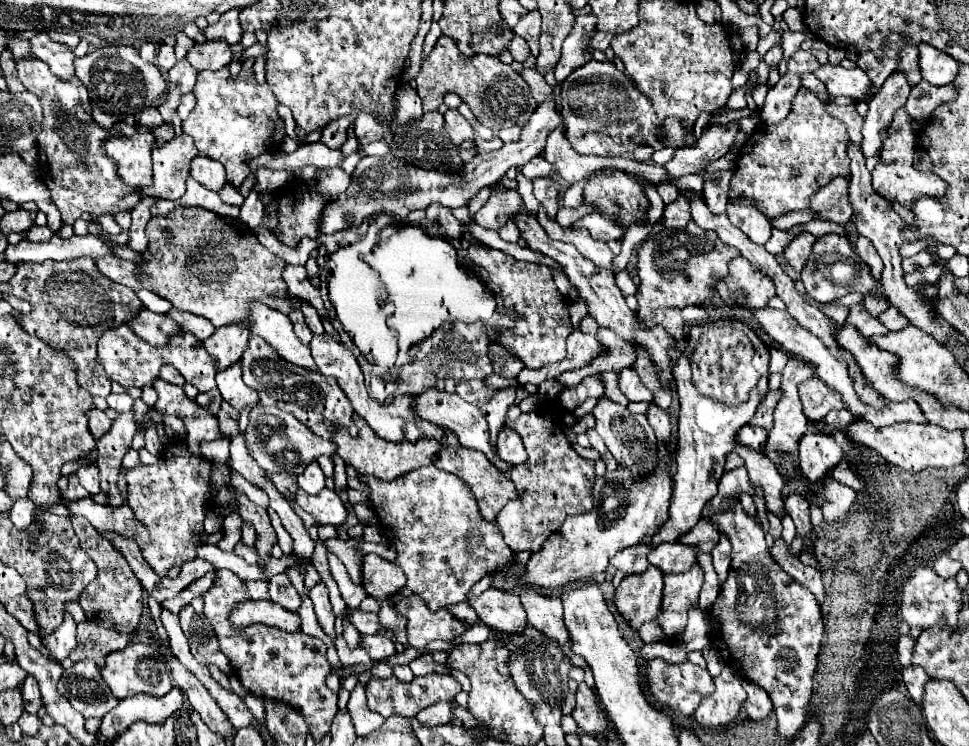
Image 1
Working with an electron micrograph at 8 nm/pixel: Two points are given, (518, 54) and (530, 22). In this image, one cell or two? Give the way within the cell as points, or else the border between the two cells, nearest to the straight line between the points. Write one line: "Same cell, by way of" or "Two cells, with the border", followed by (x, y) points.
Two cells, with the border (514, 35), (520, 36), (521, 38), (525, 39), (525, 42), (527, 42), (528, 47), (530, 48), (531, 55)

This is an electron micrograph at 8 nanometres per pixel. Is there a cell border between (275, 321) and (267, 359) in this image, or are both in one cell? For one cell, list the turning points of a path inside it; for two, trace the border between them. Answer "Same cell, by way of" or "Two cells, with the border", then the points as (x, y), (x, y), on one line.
Two cells, with the border (251, 335), (263, 337), (263, 340), (287, 362), (318, 371)

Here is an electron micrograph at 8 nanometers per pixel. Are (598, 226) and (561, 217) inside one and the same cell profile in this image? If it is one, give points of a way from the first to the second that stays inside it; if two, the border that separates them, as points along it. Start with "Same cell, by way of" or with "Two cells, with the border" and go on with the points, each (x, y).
Two cells, with the border (570, 227), (571, 224), (575, 224), (577, 220), (584, 218), (585, 216), (587, 216), (587, 214), (592, 214), (593, 212), (597, 211)

